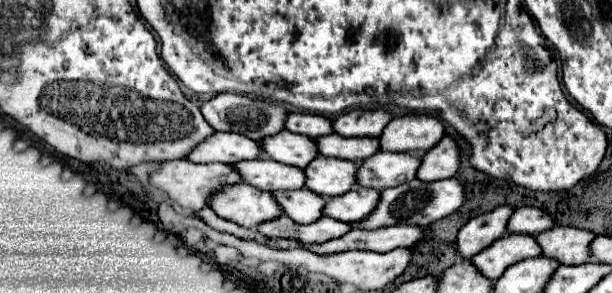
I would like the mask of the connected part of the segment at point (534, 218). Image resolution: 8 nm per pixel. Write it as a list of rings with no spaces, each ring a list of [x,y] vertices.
[[[524,206],[524,208],[516,208],[506,224],[506,232],[508,234],[530,234],[536,236],[548,228],[554,226],[554,220],[546,214],[540,212],[540,208],[532,208],[532,206]]]

